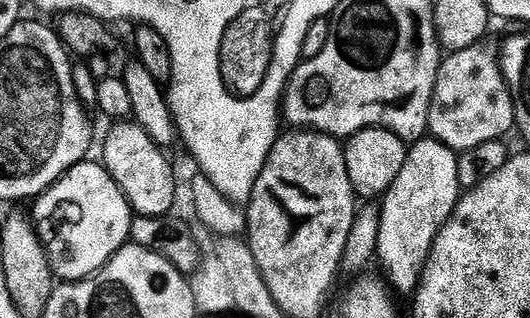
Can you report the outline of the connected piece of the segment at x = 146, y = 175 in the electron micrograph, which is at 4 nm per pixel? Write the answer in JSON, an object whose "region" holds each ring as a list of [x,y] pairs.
{"region":[[[117,122],[105,136],[105,157],[103,163],[111,178],[121,189],[127,199],[129,207],[139,216],[168,216],[172,213],[175,202],[175,174],[173,161],[167,155],[166,149],[160,148],[147,134],[147,130],[140,128],[136,122]]]}

